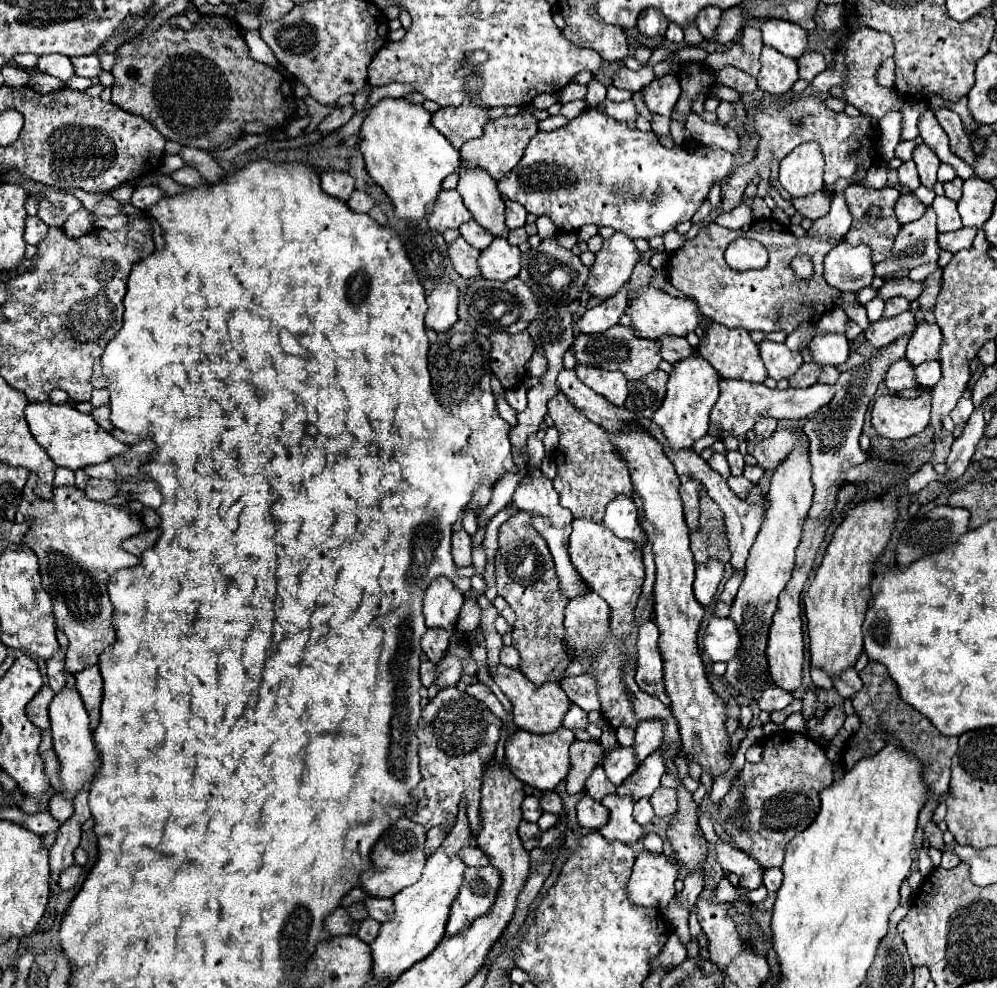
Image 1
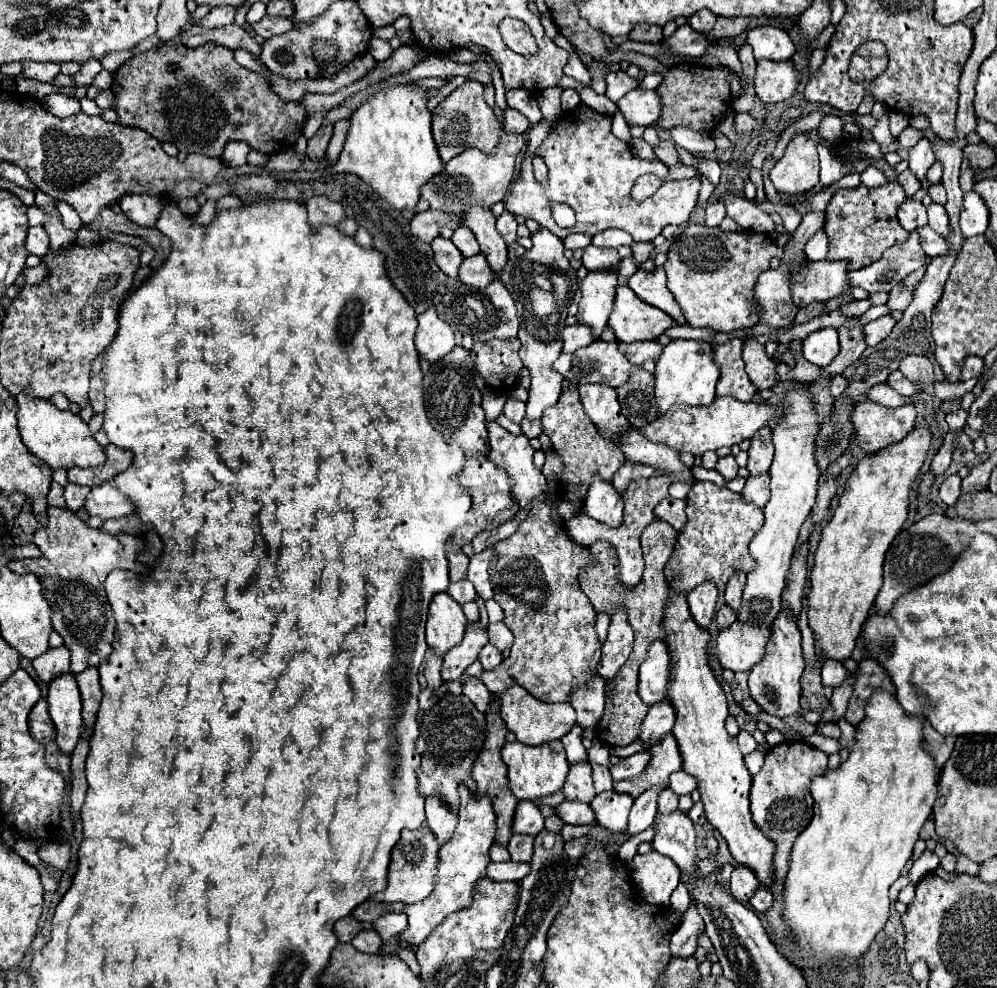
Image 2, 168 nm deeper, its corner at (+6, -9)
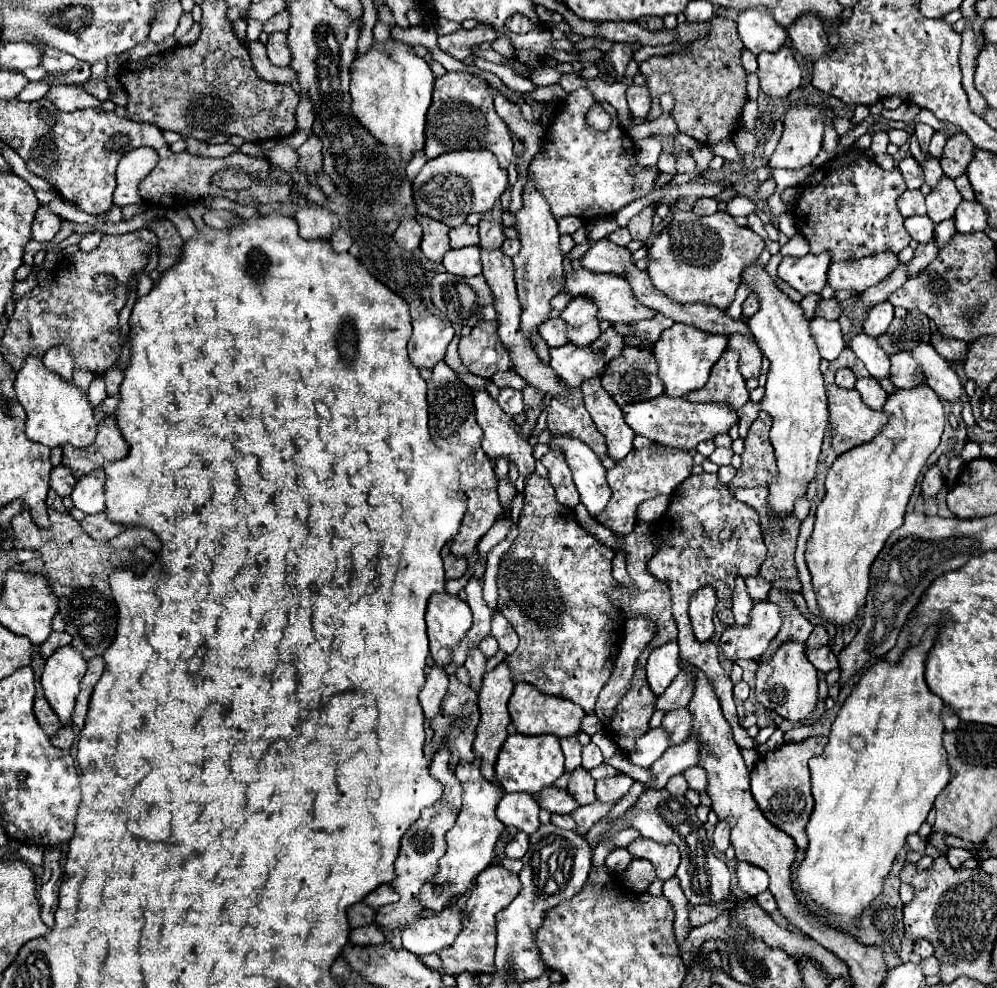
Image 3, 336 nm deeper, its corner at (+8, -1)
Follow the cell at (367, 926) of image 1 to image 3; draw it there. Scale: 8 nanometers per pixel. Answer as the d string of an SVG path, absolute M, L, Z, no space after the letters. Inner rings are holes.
M367 924L361 928L355 928L349 932L349 940L359 946L369 946L369 944L381 944L385 942L385 936L379 932L375 924Z

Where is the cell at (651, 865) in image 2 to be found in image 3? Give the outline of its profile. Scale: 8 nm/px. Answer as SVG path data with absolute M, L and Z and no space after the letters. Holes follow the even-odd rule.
M637 838L627 846L627 850L633 858L649 860L657 872L657 878L663 882L675 876L675 870L681 860L675 844L657 844L647 838Z

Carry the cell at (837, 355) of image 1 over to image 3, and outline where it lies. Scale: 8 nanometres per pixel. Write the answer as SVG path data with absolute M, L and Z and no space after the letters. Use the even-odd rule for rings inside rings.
M813 318L811 320L811 336L819 348L821 358L825 358L829 362L835 360L841 354L841 350L845 348L837 320L831 322L831 320L823 320L823 318Z

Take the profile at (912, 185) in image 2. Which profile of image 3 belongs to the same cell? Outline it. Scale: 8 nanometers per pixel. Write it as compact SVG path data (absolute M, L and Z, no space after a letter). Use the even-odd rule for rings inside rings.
M911 156L899 162L899 170L901 170L901 174L903 174L905 184L907 184L909 190L917 190L917 188L921 188L921 184L925 182L925 180L923 180L923 168L921 168L921 166L917 164L917 160L911 158Z

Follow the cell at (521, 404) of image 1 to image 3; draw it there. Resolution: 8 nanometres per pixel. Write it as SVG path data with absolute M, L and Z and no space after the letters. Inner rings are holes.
M503 388L499 394L499 406L509 416L517 416L523 412L523 394L513 388Z

